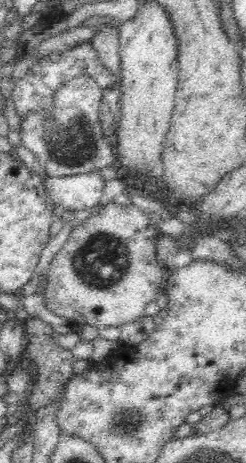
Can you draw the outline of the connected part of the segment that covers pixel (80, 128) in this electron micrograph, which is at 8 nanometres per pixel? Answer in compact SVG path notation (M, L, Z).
M88 75L73 77L71 81L63 83L61 87L55 89L53 97L53 107L39 109L39 111L29 111L27 115L21 117L20 135L21 144L24 145L46 171L46 175L51 177L65 177L77 174L99 172L103 167L113 166L115 162L115 150L107 140L101 127L98 111L102 102L101 88L97 82Z

